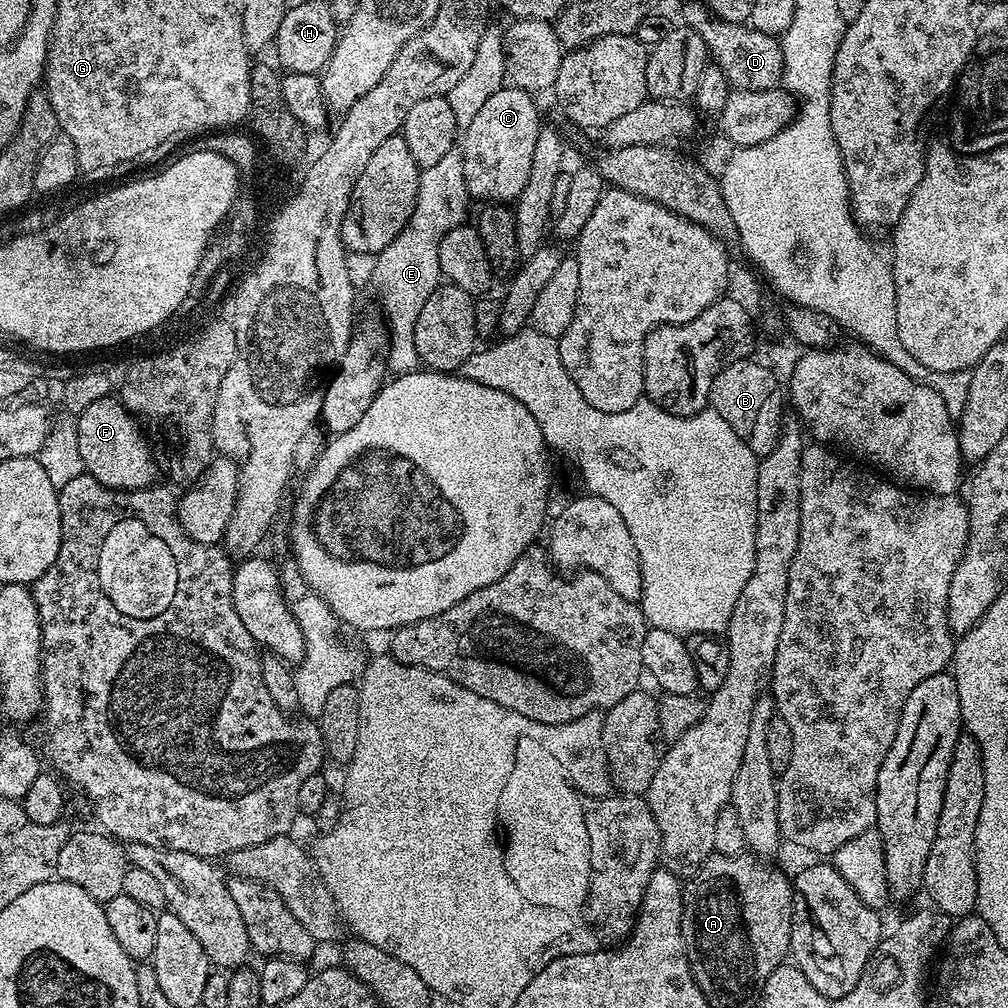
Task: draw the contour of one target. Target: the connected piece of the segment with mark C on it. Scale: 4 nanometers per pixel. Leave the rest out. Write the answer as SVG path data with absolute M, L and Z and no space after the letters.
M505 86L499 88L482 110L462 132L464 149L464 173L466 186L473 197L480 202L514 202L526 190L530 178L530 162L534 154L534 142L542 127L540 112L536 109L533 93L523 88Z

